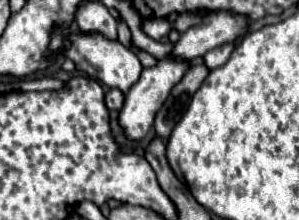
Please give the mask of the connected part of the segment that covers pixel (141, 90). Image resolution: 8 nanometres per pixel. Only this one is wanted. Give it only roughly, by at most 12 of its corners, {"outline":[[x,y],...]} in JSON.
{"outline":[[187,62],[145,68],[125,94],[119,126],[143,140]]}

